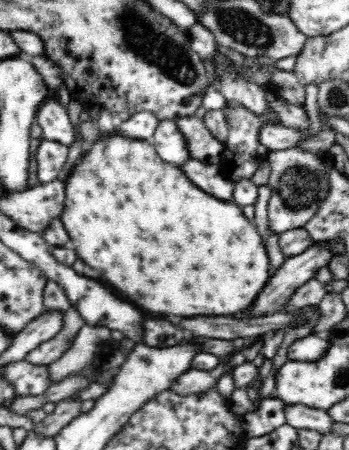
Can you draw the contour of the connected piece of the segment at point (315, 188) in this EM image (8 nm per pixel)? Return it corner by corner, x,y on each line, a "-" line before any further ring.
297,146
286,150
269,151
267,161
270,162
271,173
266,185
272,189
272,196
268,202
268,228
276,235
304,228
310,218
316,214
330,191
329,168
332,160
329,153
302,152

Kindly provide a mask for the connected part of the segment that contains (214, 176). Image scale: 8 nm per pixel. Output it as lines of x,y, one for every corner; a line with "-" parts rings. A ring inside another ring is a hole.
191,158
180,169
197,188
216,199
234,202
235,184
226,175
223,165
208,164

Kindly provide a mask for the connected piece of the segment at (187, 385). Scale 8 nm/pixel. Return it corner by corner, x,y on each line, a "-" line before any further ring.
228,359
222,360
218,363
216,368
212,370
196,370
192,368
186,370
182,376
178,376
174,382
172,382
172,391
175,391
178,395
199,395
204,391
209,391
217,385
217,381
224,374

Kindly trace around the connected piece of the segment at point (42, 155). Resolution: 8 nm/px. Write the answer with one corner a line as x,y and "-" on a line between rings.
56,141
40,142
35,153
37,178
39,183
50,183
61,176
62,168
68,160
69,147

